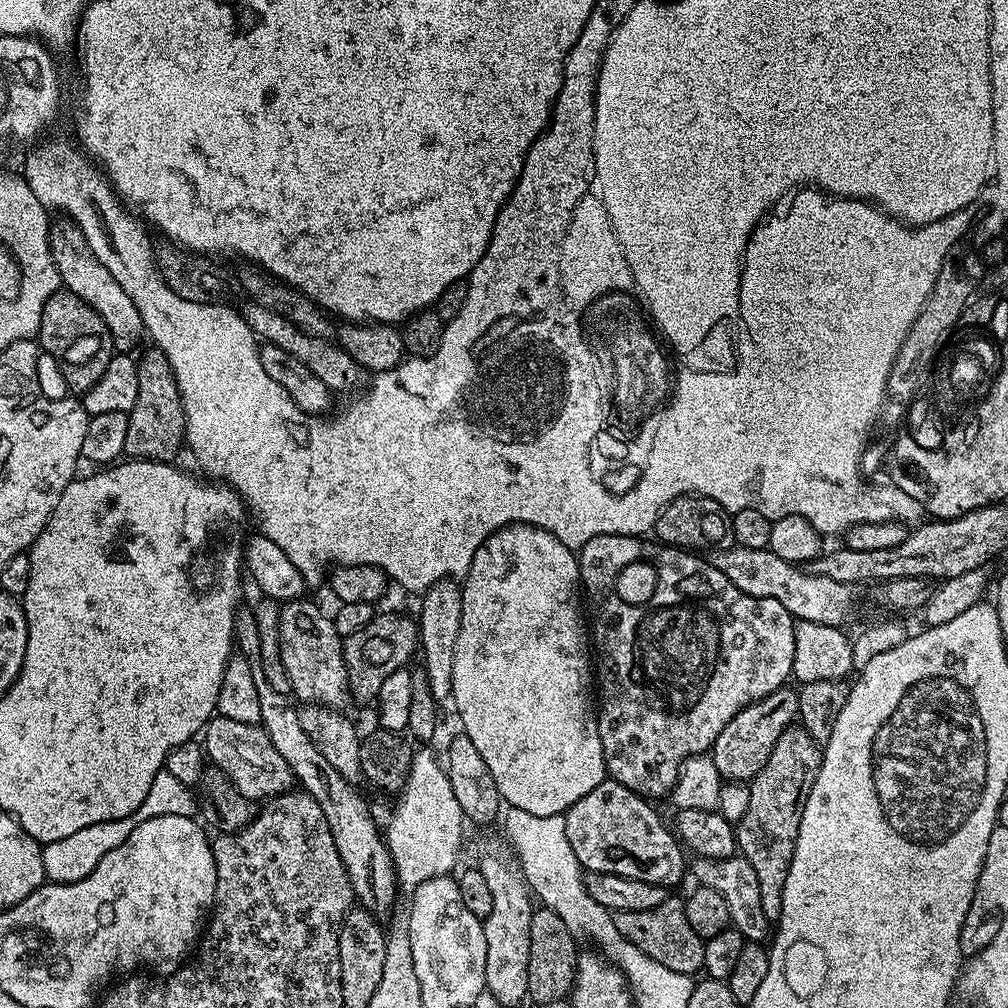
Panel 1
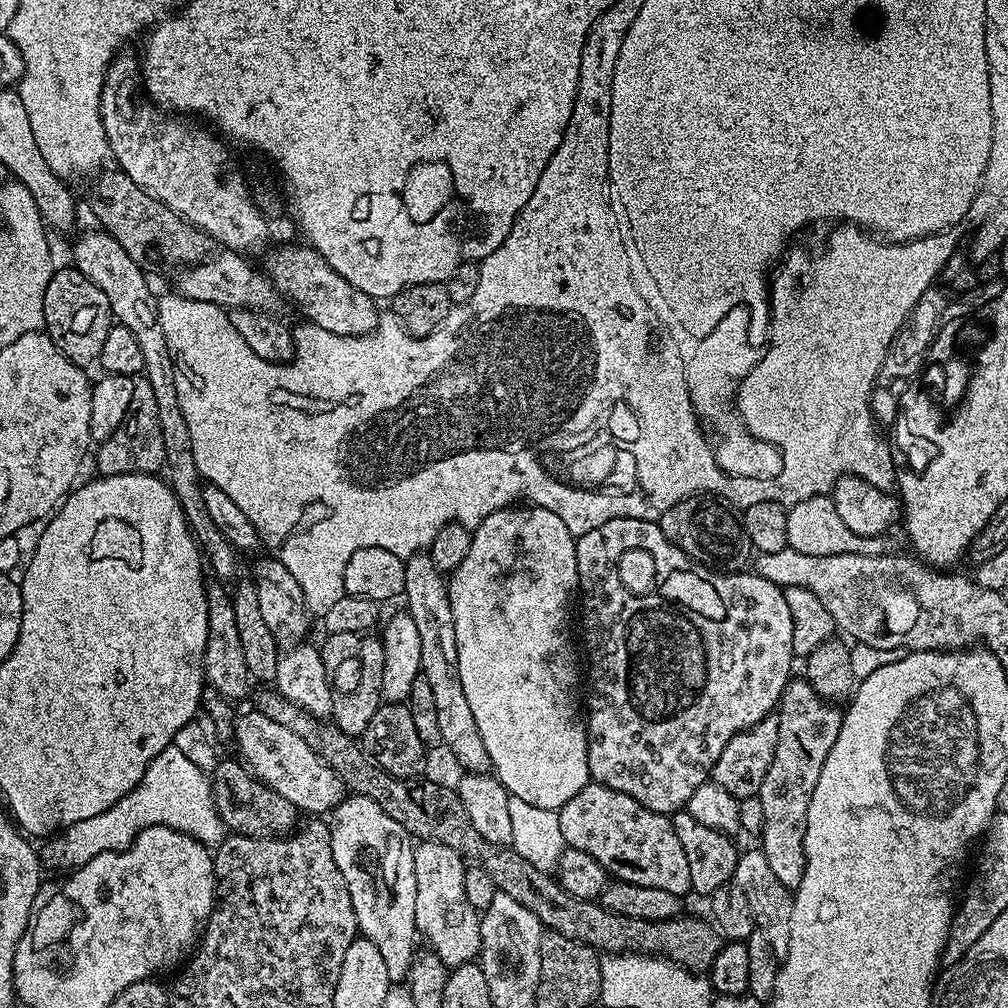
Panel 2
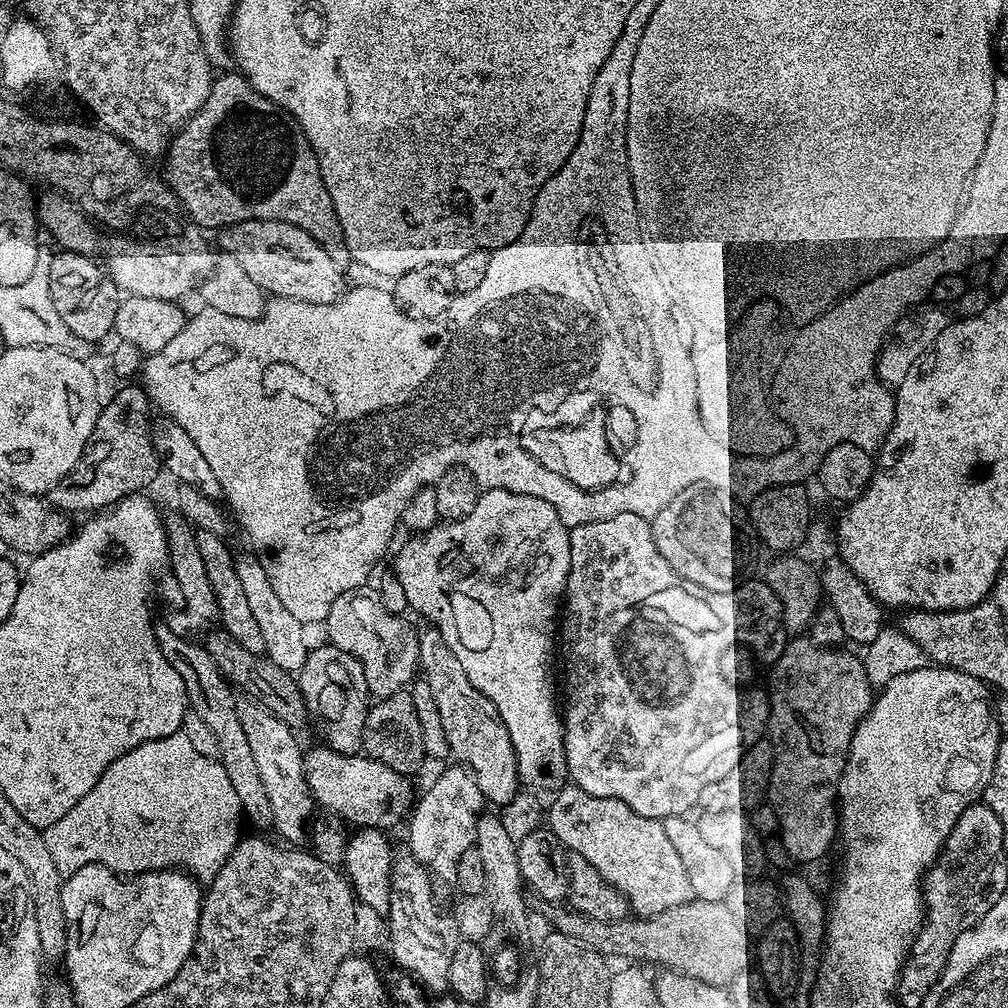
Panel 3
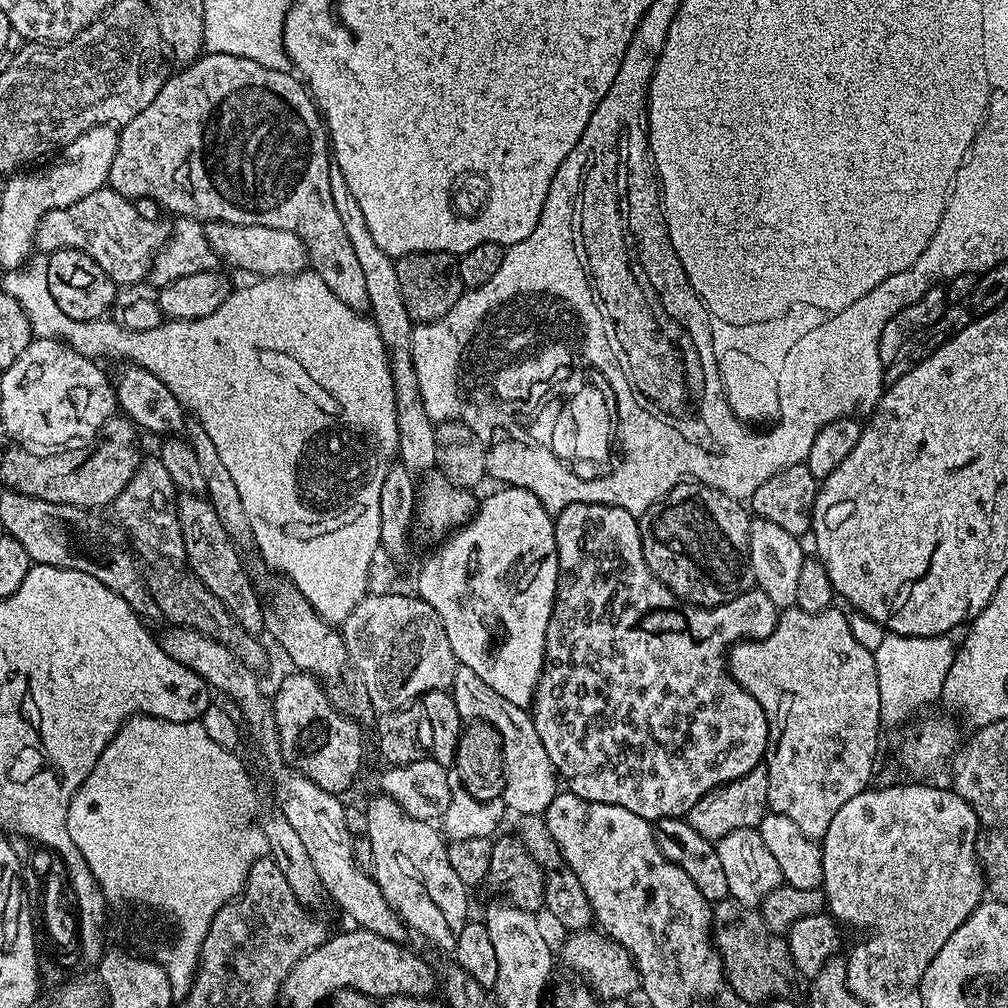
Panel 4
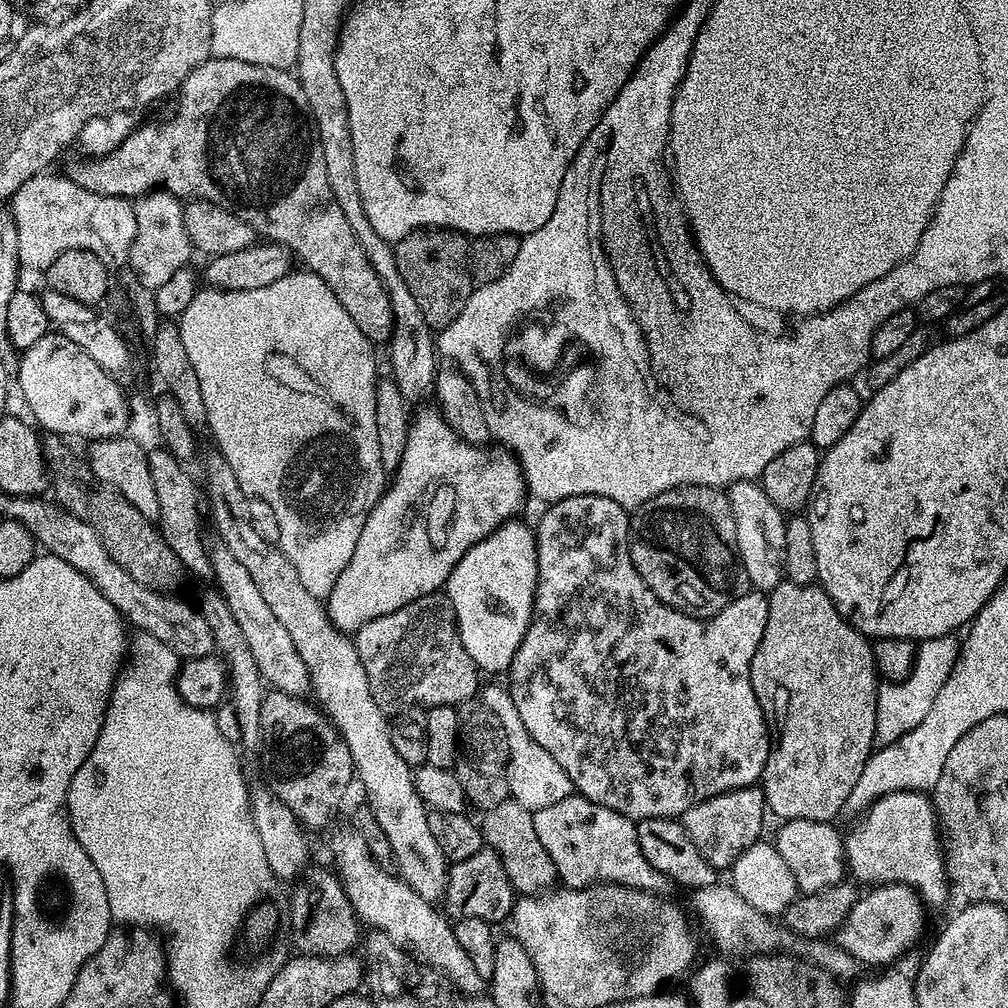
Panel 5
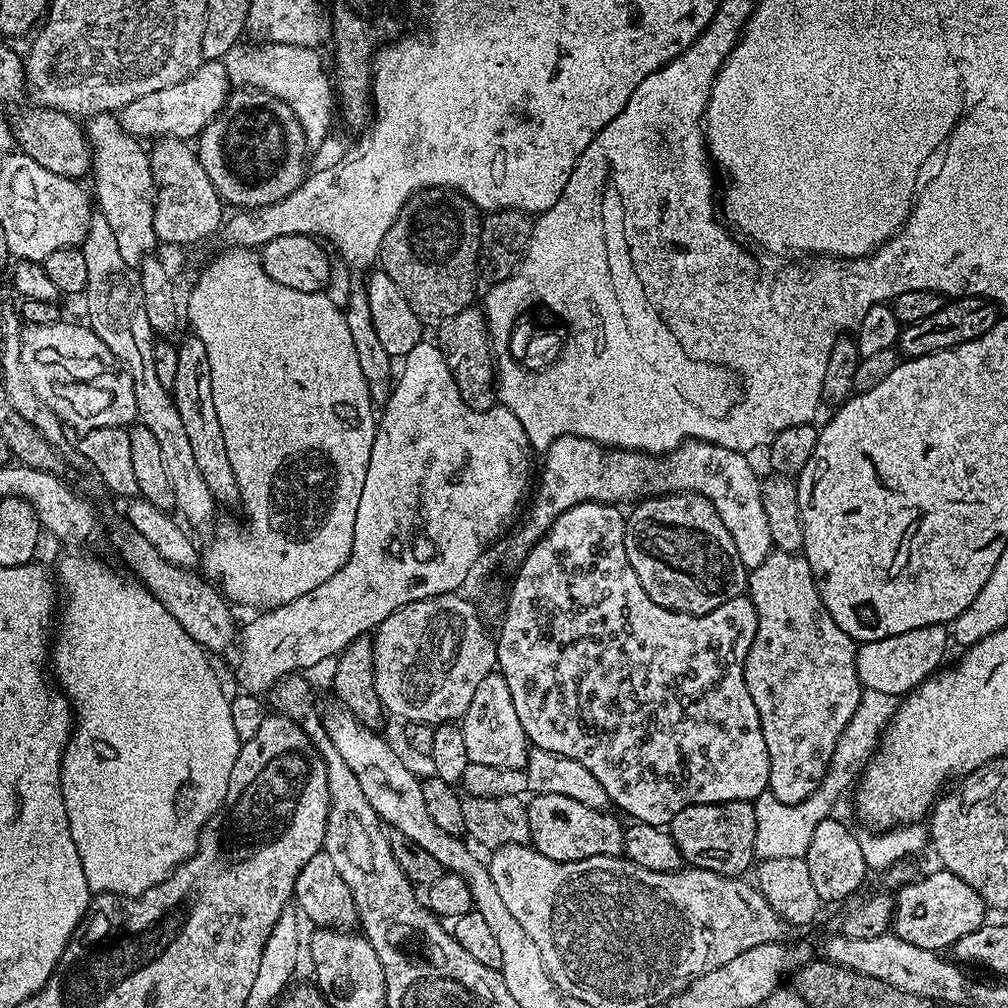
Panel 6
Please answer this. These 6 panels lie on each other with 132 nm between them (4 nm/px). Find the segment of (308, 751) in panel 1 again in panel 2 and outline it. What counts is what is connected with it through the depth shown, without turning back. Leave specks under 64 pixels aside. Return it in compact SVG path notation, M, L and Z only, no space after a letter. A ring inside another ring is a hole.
M355 794L346 796L332 810L328 818L331 830L331 849L334 862L346 881L354 908L357 931L363 939L378 946L378 952L385 959L389 983L403 983L416 957L414 946L418 944L414 907L417 901L417 879L414 875L415 845L408 831L394 818L390 818L376 802Z

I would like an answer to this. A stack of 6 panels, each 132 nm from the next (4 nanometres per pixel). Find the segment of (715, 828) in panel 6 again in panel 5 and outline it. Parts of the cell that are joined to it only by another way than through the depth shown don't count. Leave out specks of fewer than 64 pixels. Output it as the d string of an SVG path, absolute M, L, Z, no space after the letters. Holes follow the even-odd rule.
M749 786L711 796L690 806L690 810L683 814L682 823L686 834L690 834L690 842L698 846L698 854L702 854L702 858L706 858L713 868L728 870L745 850L763 837L760 835L764 832L764 816L766 805L763 787Z

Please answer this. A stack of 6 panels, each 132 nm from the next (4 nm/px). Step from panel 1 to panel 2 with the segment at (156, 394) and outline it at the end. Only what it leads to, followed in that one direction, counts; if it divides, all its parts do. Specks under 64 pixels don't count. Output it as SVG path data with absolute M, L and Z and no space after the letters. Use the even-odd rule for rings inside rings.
M145 378L137 379L135 383L128 416L114 430L114 434L110 434L108 440L100 442L96 448L96 468L100 476L156 474L165 467L166 442L162 442L162 425L158 418L154 389Z

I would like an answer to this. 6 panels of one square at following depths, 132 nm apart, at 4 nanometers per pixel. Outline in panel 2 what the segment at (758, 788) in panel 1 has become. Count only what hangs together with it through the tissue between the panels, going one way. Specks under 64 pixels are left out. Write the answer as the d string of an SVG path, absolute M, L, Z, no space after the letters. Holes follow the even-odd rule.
M789 679L778 705L778 750L774 750L774 762L766 770L766 782L760 787L764 828L758 834L759 843L766 854L766 862L778 874L782 886L795 890L802 882L806 870L804 835L808 825L808 811L814 788L822 766L826 766L826 754L838 738L838 730L844 721L844 712L829 702L808 684L807 679Z

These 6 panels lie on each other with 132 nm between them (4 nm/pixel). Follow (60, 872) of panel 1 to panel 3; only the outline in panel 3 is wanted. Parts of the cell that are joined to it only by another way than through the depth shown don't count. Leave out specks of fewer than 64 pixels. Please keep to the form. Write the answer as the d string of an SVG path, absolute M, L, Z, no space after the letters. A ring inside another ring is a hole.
M179 731L170 734L166 738L158 738L140 744L134 750L122 754L122 758L110 762L110 766L102 774L102 778L98 778L94 790L90 790L90 794L86 794L86 798L82 798L82 802L78 802L78 806L74 806L66 814L62 814L62 818L58 818L58 822L54 822L48 828L43 829L43 833L54 866L61 868L61 875L66 878L74 875L78 870L82 870L82 866L90 866L91 864L101 864L112 872L121 874L183 870L196 878L201 878L200 876L211 878L230 858L237 840L241 839L240 820L242 821L242 813L238 802L238 794L234 794L234 786L230 786L230 778L226 778L226 770L220 765L219 759L203 757L202 754L198 754L198 751L194 750L190 739L184 735L183 731Z

